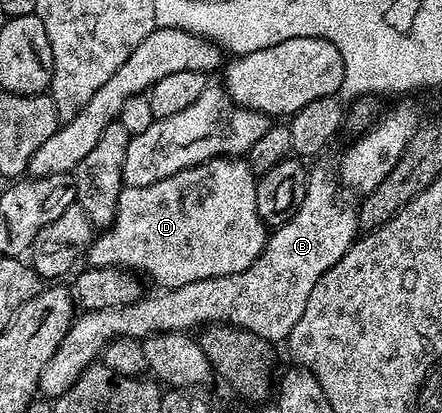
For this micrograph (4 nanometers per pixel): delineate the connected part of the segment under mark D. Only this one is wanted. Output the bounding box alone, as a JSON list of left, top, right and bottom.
[87,157,267,291]

